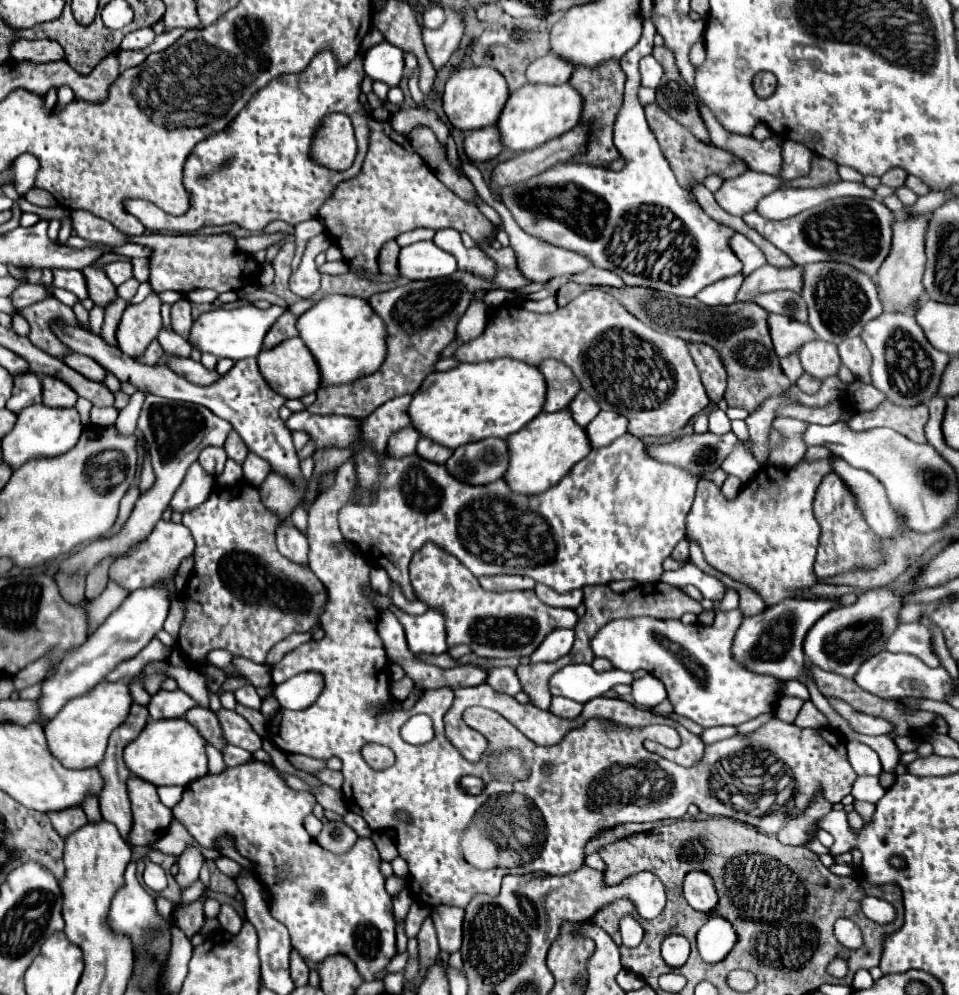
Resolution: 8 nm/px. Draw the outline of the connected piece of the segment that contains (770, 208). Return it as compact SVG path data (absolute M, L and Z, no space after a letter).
M844 180L838 184L822 186L822 188L800 188L800 190L784 188L784 190L774 190L772 194L764 196L758 202L756 212L766 220L786 220L838 196L874 198L874 190L866 188L864 184L844 182Z

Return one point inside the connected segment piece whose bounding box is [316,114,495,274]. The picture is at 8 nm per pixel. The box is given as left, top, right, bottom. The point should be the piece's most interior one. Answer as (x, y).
(395, 192)

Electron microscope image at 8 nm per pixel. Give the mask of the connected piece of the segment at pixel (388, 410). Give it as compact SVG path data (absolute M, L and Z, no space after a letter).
M400 396L394 398L386 404L382 404L376 412L372 412L370 418L366 418L362 423L362 440L372 444L378 456L382 456L388 444L390 434L412 426L410 416L408 416L408 406L410 406L412 396Z

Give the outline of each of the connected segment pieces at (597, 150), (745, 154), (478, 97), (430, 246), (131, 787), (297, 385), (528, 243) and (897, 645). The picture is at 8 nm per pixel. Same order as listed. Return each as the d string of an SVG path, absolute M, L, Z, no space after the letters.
M606 60L598 66L594 66L594 68L578 66L574 70L574 76L570 78L570 82L578 88L578 92L582 92L582 98L584 98L582 120L592 122L592 136L590 136L590 142L586 146L588 150L586 150L586 154L576 156L574 162L610 166L620 156L620 152L616 150L616 146L612 142L612 126L614 126L614 120L616 120L618 108L622 106L622 94L624 94L624 82L626 82L626 76L620 68L620 62L618 60Z
M700 104L700 112L702 112L702 120L706 120L706 128L710 132L714 146L724 148L726 152L734 154L738 160L742 160L748 166L748 170L764 172L770 176L780 174L782 154L780 154L780 142L776 136L772 136L764 142L758 142L752 136L734 136L734 134L726 132L714 120L714 116L710 116L710 110L704 104Z
M478 66L478 68L462 68L456 70L444 90L444 112L448 120L452 122L454 128L458 130L476 130L476 128L486 128L494 126L500 118L500 112L510 96L506 78L488 66Z
M418 242L400 250L398 268L400 276L408 280L430 280L450 276L458 266L454 256L438 248L434 242Z
M134 776L128 780L128 794L134 812L134 828L130 832L130 844L150 846L164 836L164 830L168 830L174 814L158 800L156 786L142 778Z
M290 338L278 344L278 348L272 348L270 352L262 350L258 356L258 366L264 376L264 380L270 384L270 388L282 392L286 398L302 398L306 394L312 394L320 388L320 370L312 356L312 352L306 348L306 344L300 338Z
M460 160L460 166L462 166L464 174L468 176L468 180L474 184L478 196L480 196L482 200L486 200L486 204L492 206L492 208L498 212L498 216L500 216L500 220L502 220L502 228L504 228L506 234L510 236L510 246L512 246L512 250L516 252L518 272L520 272L528 282L548 282L548 280L552 280L552 278L556 278L556 276L578 274L578 272L584 272L586 268L592 266L592 262L590 262L586 256L578 254L578 252L572 252L572 250L566 250L566 248L558 248L558 246L552 246L552 244L546 244L546 242L534 240L532 236L526 236L526 232L522 232L522 230L518 228L518 224L514 224L514 218L510 216L508 208L506 208L506 206L504 206L504 204L492 194L490 186L484 182L480 170L478 170L470 160Z
M918 622L898 624L898 628L886 640L886 650L914 654L924 664L930 664L930 668L938 666L938 658L934 656L934 650L930 648L930 632L926 632L926 628L922 628L922 624Z

